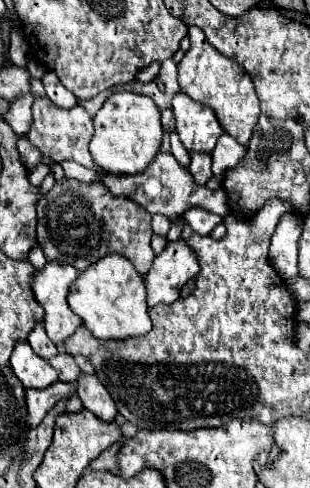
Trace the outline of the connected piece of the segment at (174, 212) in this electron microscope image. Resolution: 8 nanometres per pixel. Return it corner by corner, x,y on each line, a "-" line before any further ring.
171,108
161,110
161,124
163,124
165,132
170,132
171,154
173,156
169,152
159,152
159,156
155,156
155,160
151,160
151,164
147,166
147,172
141,172
139,176
109,176
109,174
105,174
101,178
101,184
105,184
113,196
127,196
127,198
135,200
137,204
141,204
149,214
163,214
169,220
183,216
189,208
203,208
203,210
209,210
209,212
215,212
221,216
229,214
227,194
223,192
223,188
209,190
207,186
199,186
199,184
195,184
191,172
185,170
185,168
189,168
191,156
183,148
183,144
179,142
178,134
175,131
175,116
173,116

